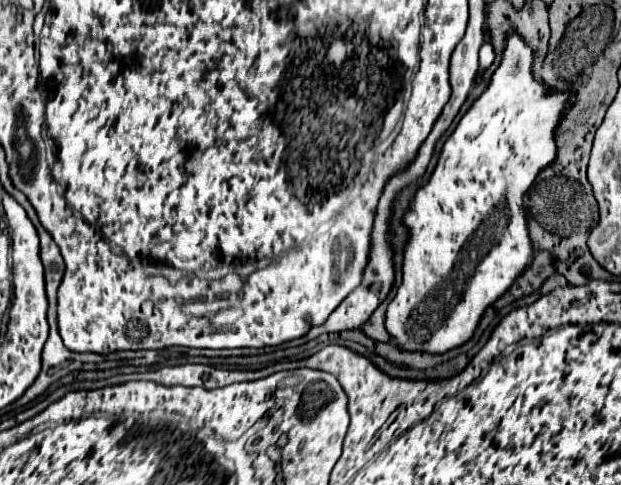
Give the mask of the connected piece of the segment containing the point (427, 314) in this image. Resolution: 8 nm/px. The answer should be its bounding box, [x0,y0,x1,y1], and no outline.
[387,34,575,352]

